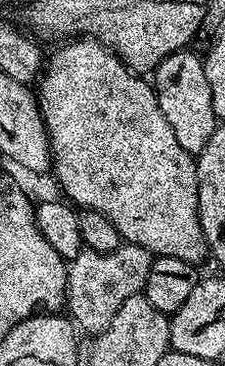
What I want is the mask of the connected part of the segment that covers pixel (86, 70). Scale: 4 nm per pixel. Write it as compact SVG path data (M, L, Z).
M74 37L57 45L50 55L48 52L35 94L37 107L45 118L45 132L49 134L52 174L57 174L60 194L74 208L103 213L119 229L124 242L146 247L154 256L179 257L179 261L194 265L207 259L197 208L197 164L194 156L179 145L171 125L167 125L148 78L131 70L96 39Z

